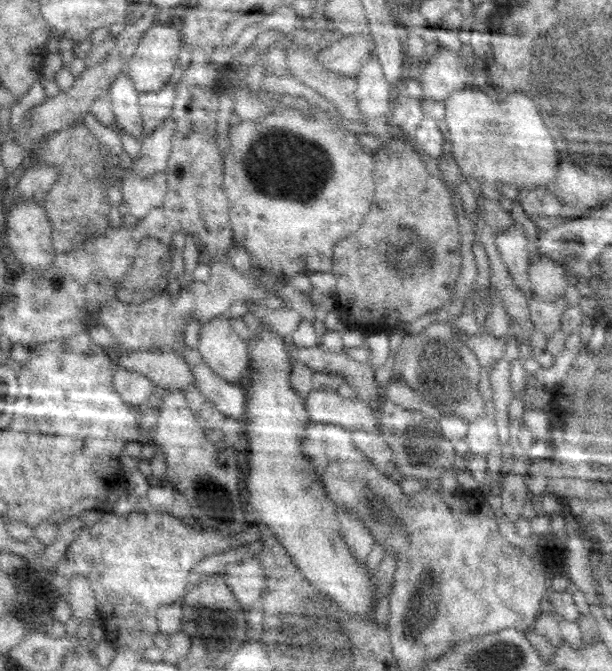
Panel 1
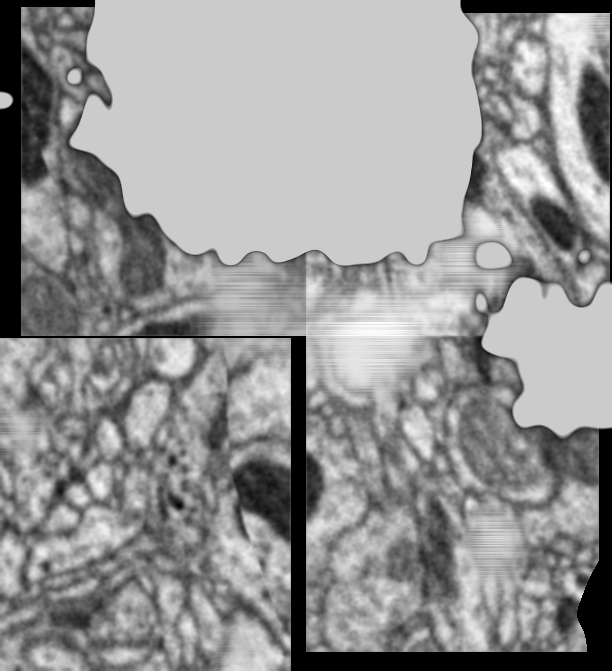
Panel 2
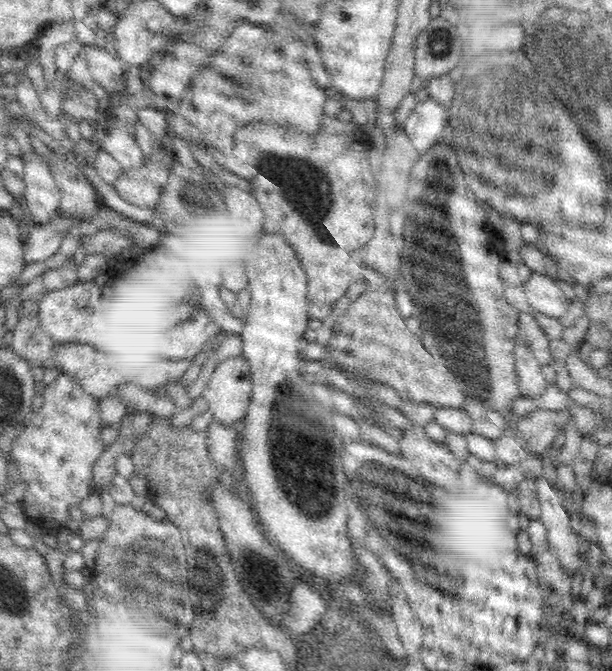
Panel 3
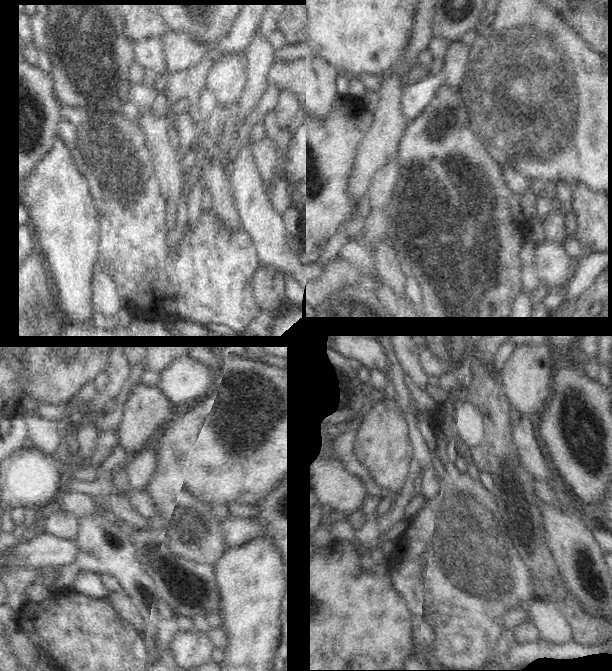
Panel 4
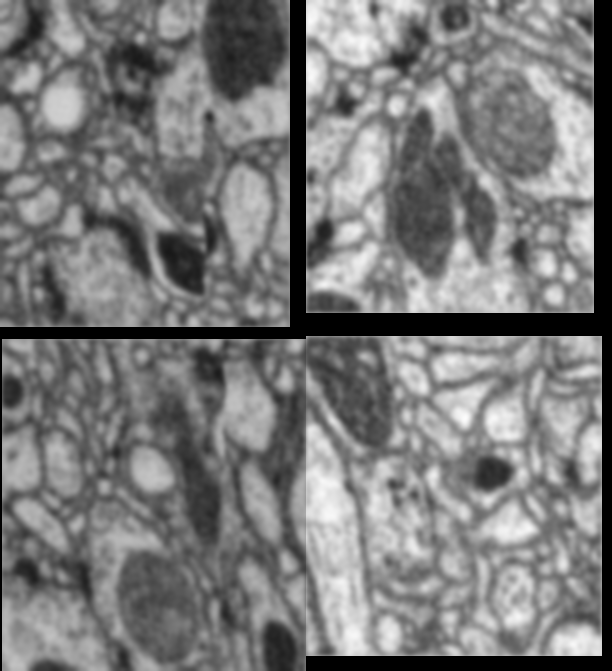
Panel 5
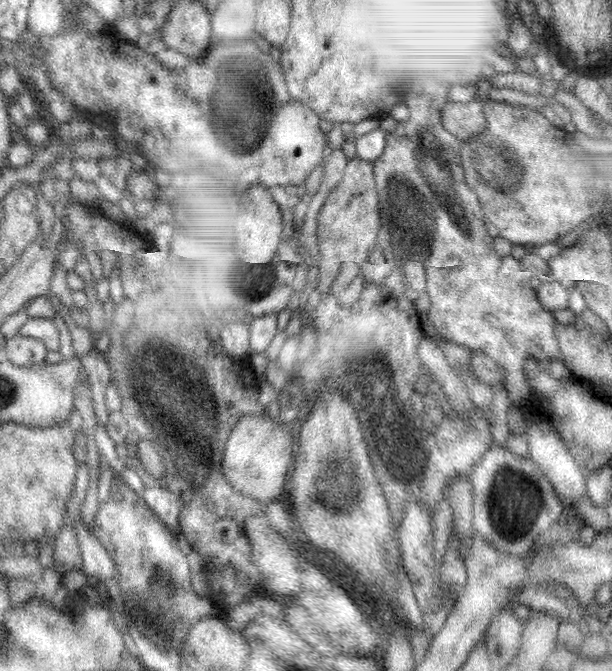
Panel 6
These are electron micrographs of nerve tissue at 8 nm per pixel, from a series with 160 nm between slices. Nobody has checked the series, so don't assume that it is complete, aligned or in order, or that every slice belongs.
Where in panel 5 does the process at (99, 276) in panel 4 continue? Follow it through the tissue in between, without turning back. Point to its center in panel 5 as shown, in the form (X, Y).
(390, 635)

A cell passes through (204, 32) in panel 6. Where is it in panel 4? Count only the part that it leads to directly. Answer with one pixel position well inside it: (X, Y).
(146, 409)

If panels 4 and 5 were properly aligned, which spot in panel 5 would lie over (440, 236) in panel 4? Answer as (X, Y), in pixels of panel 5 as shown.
(437, 235)

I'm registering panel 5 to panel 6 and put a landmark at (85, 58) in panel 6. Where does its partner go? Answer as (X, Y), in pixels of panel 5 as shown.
(102, 57)

